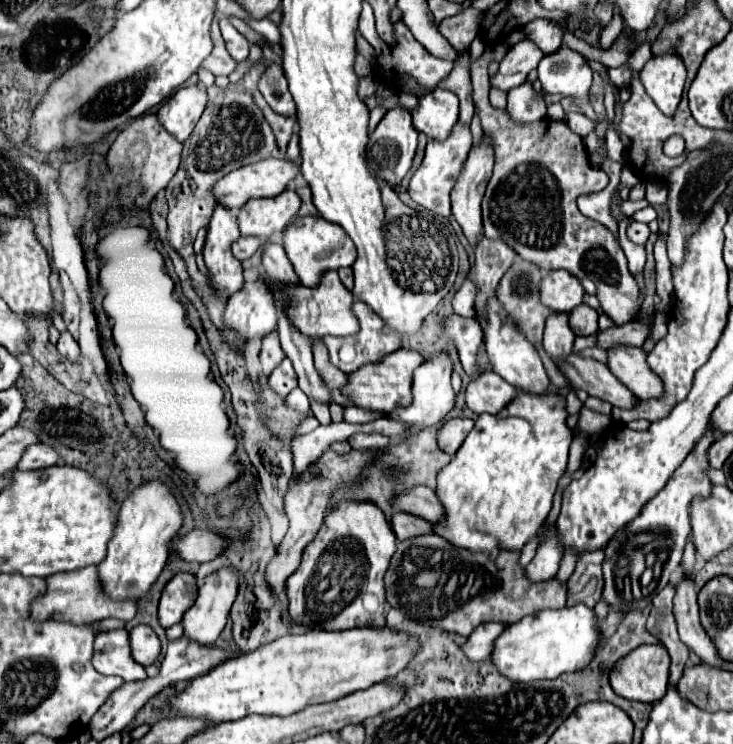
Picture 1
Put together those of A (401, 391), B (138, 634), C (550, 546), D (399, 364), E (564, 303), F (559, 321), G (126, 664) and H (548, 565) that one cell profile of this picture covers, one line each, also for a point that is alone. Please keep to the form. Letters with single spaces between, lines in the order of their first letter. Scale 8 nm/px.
A D
B
C H
E
F
G

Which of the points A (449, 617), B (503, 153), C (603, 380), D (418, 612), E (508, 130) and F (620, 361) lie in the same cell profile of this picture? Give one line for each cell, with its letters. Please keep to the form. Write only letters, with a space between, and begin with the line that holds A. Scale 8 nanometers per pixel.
A D
B E
C
F

